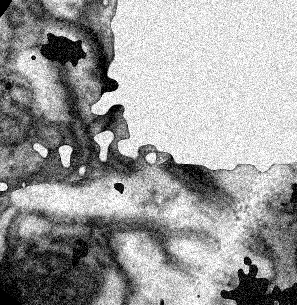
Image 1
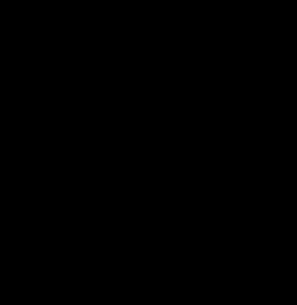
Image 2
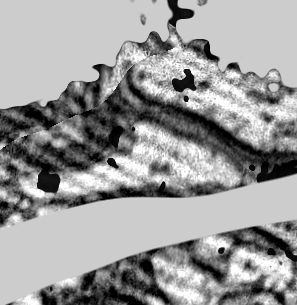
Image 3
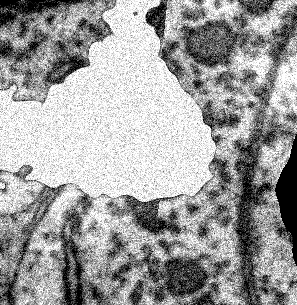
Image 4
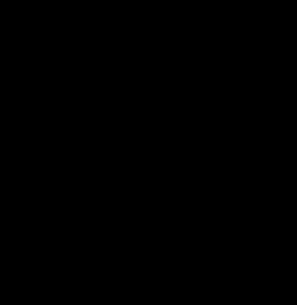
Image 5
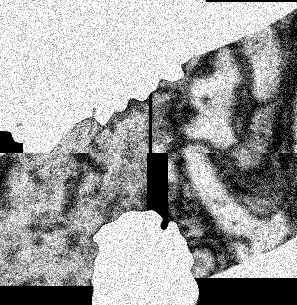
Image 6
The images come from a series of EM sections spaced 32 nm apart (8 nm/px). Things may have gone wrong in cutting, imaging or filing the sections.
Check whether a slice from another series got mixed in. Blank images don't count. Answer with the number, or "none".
4

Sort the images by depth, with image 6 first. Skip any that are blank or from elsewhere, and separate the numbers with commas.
6, 3, 1

